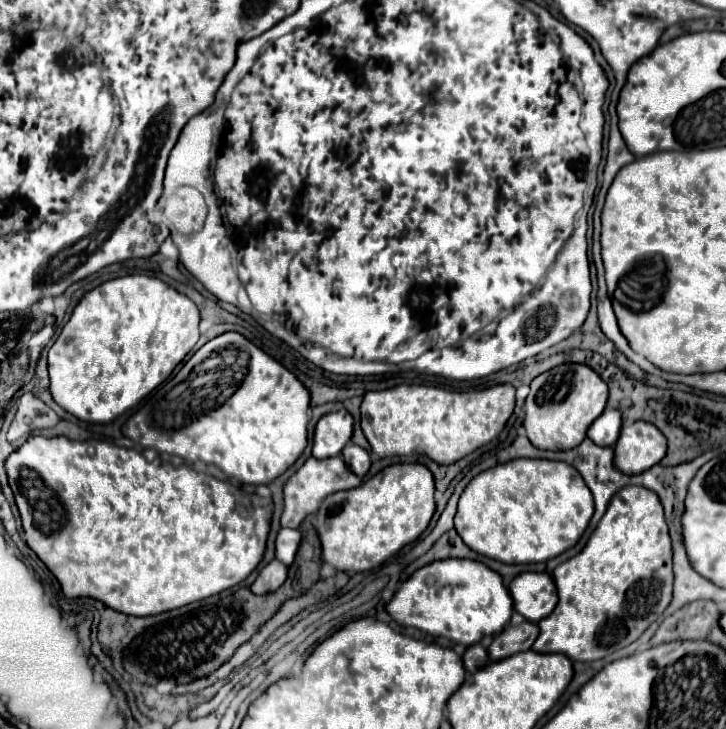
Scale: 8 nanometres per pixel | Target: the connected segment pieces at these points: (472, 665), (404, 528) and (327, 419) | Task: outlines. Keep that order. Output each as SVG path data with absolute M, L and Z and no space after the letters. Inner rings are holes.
M479 643L467 647L467 651L463 655L463 665L465 665L465 669L469 673L475 673L477 669L485 667L487 663L489 663L489 655L487 655L487 649L485 647L481 647Z
M399 463L385 467L361 487L325 497L315 515L323 561L347 573L361 573L381 565L427 529L435 513L433 493L433 475L425 465Z
M345 409L323 415L315 427L313 457L325 459L339 455L345 443L351 439L351 435L353 435L353 417Z

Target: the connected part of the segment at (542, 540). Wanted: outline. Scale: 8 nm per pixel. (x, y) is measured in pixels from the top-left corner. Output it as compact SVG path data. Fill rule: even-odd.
M513 459L479 473L461 493L455 529L463 543L501 563L539 563L571 549L589 519L593 497L583 477L567 463L549 459Z

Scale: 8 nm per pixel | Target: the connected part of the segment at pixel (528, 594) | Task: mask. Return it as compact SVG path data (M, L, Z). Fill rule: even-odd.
M521 573L513 579L509 591L515 611L533 623L545 619L557 605L557 589L547 573Z

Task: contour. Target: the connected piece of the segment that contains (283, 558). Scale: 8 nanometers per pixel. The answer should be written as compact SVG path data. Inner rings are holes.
M279 529L275 539L275 559L283 565L291 565L299 547L301 535L297 529Z

